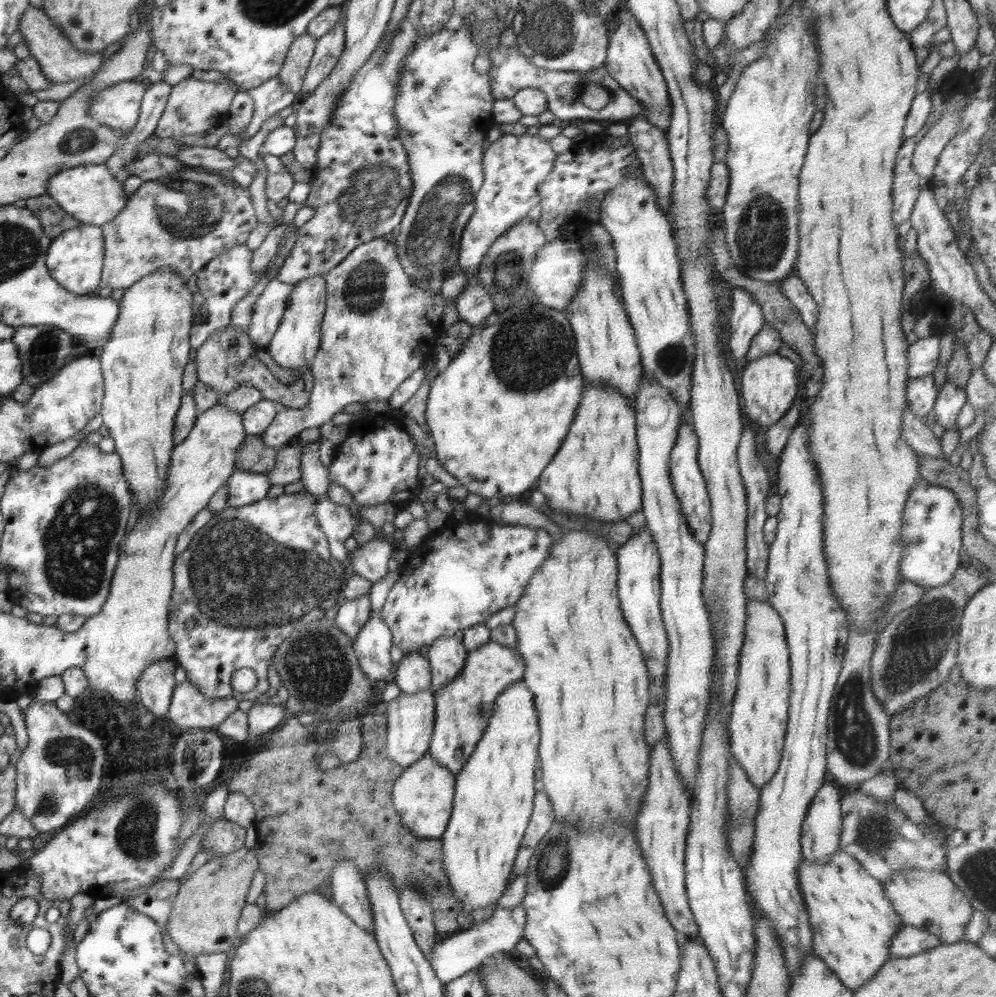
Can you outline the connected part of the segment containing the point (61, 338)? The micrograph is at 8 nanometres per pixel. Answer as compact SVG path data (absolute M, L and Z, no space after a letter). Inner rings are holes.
M54 325L20 326L10 340L15 341L22 360L22 378L28 385L38 388L54 378L66 364L70 350L68 332Z

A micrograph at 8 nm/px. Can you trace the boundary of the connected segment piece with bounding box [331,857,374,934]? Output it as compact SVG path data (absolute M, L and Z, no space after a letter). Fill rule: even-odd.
M340 859L331 869L332 901L361 928L373 934L372 910L361 873L352 859Z

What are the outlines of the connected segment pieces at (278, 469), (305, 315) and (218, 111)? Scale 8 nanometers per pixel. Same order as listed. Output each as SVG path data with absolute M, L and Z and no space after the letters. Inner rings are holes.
M286 446L278 450L275 466L266 474L271 486L285 487L300 479L301 454L303 454L303 446L297 448Z
M324 273L316 274L296 283L288 307L271 341L266 348L274 362L284 368L311 368L314 355L321 343L321 324L326 308L326 279Z
M192 76L168 88L169 97L164 112L155 128L155 134L161 138L180 137L186 134L206 132L212 126L220 126L229 120L229 108L237 93L236 85L231 81L208 82Z

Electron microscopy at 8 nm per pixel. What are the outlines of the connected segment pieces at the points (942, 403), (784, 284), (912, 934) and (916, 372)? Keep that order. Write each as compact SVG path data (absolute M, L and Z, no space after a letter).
M946 381L944 387L939 390L937 402L933 407L937 423L943 427L944 433L956 426L957 417L964 404L967 404L965 389L954 384L954 381Z
M793 273L784 277L778 283L781 292L794 304L799 312L802 322L814 334L814 323L816 323L816 315L818 315L818 306L803 280L798 278L798 275Z
M904 925L890 942L890 957L914 956L920 952L926 952L940 945L937 938L930 935L925 929L918 929Z
M934 333L909 345L908 377L917 379L932 375L940 362L940 339L938 333Z

